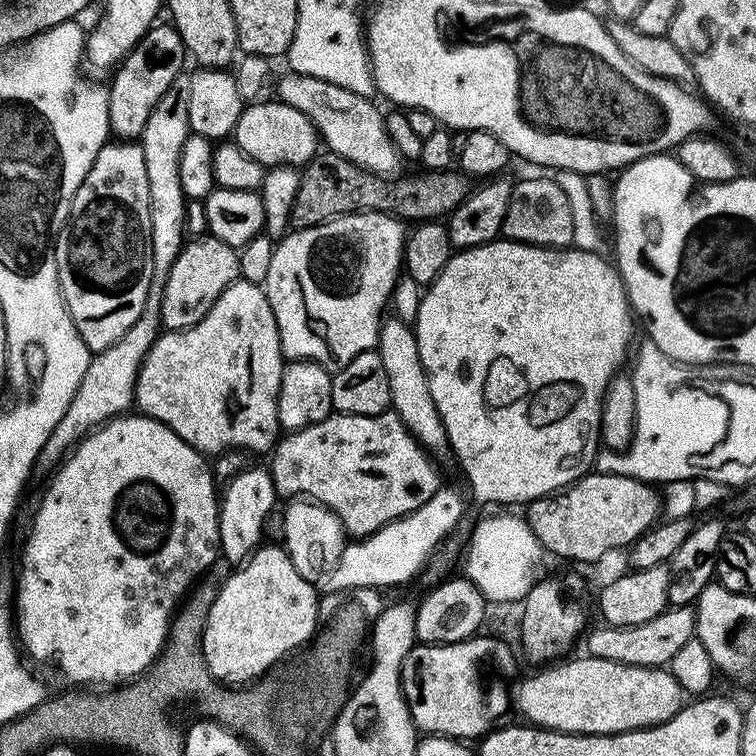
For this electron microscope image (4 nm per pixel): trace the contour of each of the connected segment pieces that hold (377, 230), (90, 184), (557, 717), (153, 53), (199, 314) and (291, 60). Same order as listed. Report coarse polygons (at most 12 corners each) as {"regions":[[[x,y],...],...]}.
{"regions":[[[403,219],[289,231],[262,287],[288,360],[375,349]],[[136,142],[101,148],[56,236],[89,353],[152,289],[150,182]],[[587,654],[522,677],[529,725],[613,736],[674,718],[664,668]],[[153,27],[115,69],[108,127],[141,135],[186,60],[180,31]],[[189,239],[164,280],[160,322],[193,328],[240,276],[240,253]],[[299,13],[288,68],[360,96],[374,88],[362,24]]]}

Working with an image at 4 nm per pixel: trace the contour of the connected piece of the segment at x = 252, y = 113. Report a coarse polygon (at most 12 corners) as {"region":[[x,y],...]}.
{"region":[[283,102],[241,111],[235,147],[265,166],[317,155],[312,121]]}

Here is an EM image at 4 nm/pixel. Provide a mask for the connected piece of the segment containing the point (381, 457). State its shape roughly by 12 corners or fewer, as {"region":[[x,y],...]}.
{"region":[[391,410],[289,431],[270,471],[352,538],[421,508],[435,459]]}

